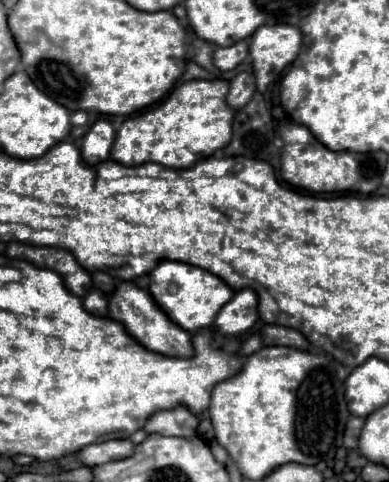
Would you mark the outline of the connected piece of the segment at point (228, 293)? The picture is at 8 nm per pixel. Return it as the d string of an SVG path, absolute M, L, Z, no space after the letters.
M164 260L154 268L154 272L150 274L148 290L154 302L160 306L160 310L186 332L196 332L200 328L212 326L218 310L234 296L234 290L208 270L172 260Z

